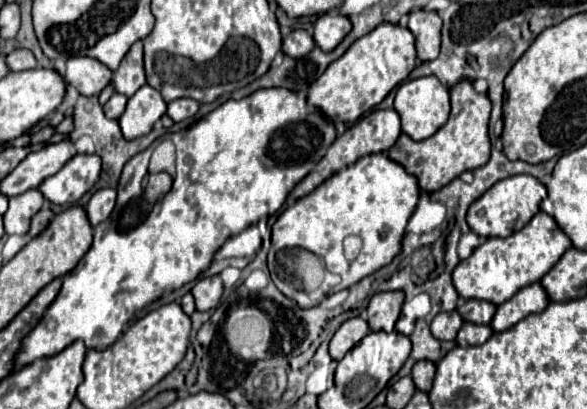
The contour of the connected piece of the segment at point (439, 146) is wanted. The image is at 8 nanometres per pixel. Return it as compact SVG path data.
M463 79L455 87L451 87L451 117L449 121L429 139L413 141L405 133L397 139L397 143L387 151L387 155L405 167L407 173L417 177L419 189L433 193L445 185L449 185L463 171L473 171L487 163L491 143L487 133L491 113L491 101L483 93L475 93L473 85Z

